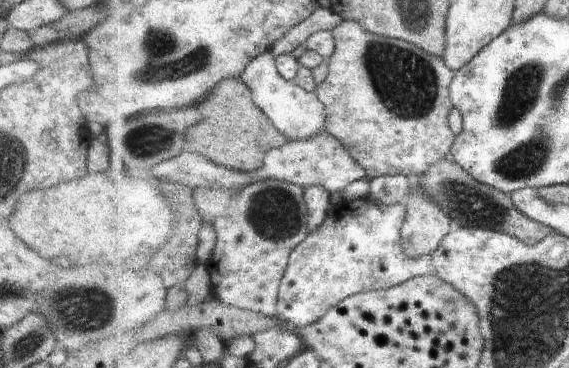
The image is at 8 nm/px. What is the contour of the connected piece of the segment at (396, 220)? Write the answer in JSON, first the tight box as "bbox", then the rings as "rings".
{"bbox":[279,197,437,327],"rings":[[[375,197],[365,199],[346,199],[340,205],[333,205],[330,215],[317,231],[298,246],[291,255],[286,277],[283,277],[279,299],[279,316],[283,321],[289,321],[297,327],[309,327],[327,316],[331,308],[342,304],[349,297],[371,291],[392,289],[407,284],[414,278],[437,274],[434,257],[419,257],[413,259],[405,253],[402,245],[403,223],[407,219],[407,203],[383,205],[375,201]]]}

